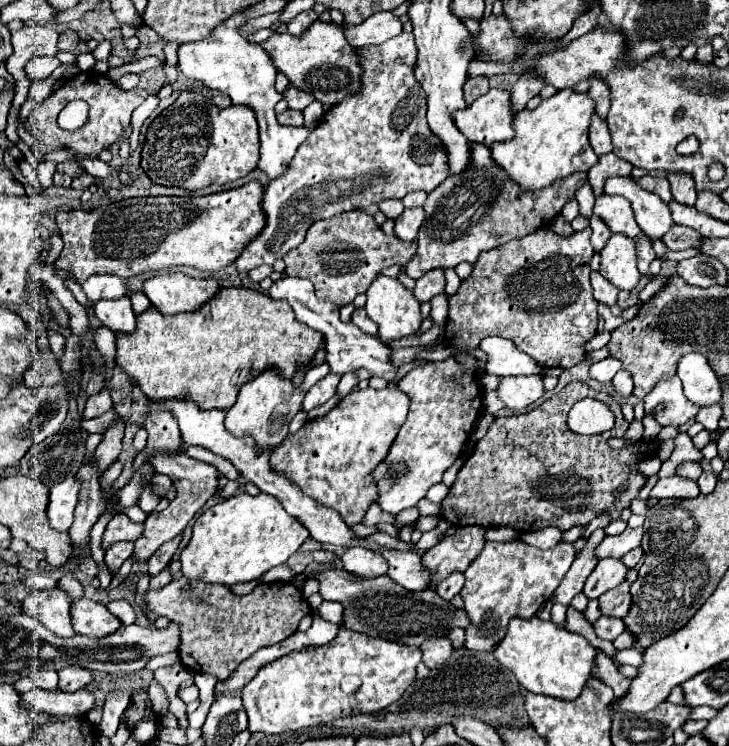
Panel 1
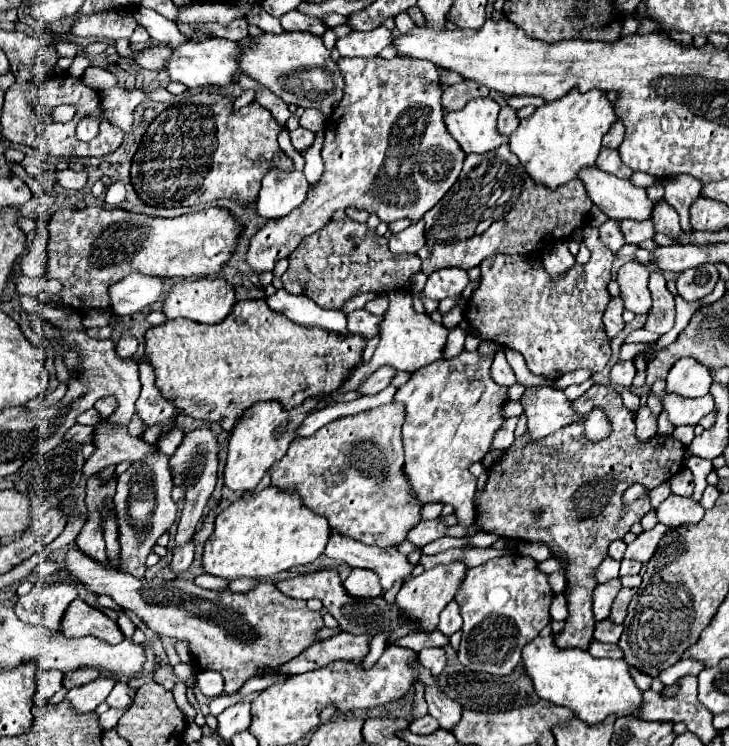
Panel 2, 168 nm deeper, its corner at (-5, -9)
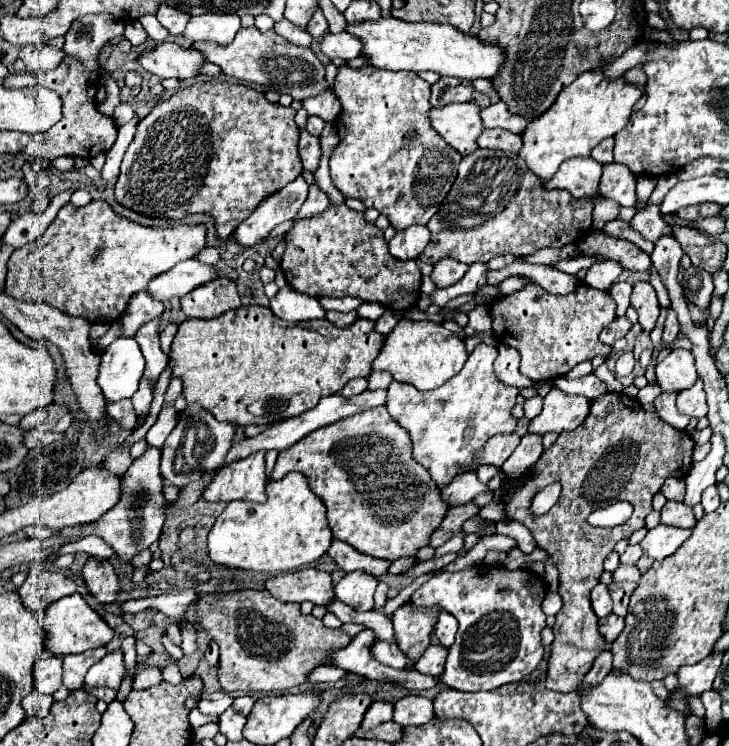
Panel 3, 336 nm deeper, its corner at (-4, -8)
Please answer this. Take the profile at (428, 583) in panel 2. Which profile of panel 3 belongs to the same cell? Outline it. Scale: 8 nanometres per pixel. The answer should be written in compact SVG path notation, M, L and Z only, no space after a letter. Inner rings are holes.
M403 605L399 607L391 619L395 619L395 641L397 647L411 659L411 667L417 663L421 653L429 647L431 631L437 623L439 611L433 615L425 615L417 611L417 607Z

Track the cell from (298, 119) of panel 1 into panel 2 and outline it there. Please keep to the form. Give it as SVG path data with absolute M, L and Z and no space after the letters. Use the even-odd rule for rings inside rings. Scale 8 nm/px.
M298 128L298 130L290 132L290 138L292 138L292 146L294 146L298 152L302 152L302 150L306 150L306 148L312 144L314 132L310 132L310 130L306 130L306 128Z

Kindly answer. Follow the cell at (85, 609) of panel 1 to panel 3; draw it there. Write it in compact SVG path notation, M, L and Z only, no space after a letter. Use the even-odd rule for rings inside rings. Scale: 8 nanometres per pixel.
M81 593L67 595L67 597L61 597L57 603L51 603L41 619L41 629L45 631L43 651L49 655L55 655L55 657L83 653L87 649L107 645L113 637L113 629L85 603Z

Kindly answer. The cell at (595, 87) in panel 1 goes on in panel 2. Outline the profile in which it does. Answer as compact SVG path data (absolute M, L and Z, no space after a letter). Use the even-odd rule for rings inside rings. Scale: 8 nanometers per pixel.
M618 118L612 124L612 128L608 130L608 134L602 138L602 146L606 146L606 148L618 148L622 144L622 140L624 140L624 124Z

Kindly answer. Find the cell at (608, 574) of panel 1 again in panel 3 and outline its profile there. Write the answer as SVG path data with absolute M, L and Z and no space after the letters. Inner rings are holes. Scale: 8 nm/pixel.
M599 583L599 585L593 587L593 591L591 591L591 607L593 607L597 617L605 617L605 615L611 613L611 597L609 597L607 585Z

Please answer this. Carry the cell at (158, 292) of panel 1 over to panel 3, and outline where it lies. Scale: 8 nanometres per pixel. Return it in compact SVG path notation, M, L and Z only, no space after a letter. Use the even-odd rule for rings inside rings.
M221 277L213 283L205 283L197 291L181 297L181 309L187 317L215 319L229 309L241 307L237 285L233 279Z

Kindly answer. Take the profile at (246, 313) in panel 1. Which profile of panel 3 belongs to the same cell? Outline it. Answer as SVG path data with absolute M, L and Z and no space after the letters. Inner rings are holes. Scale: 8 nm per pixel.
M249 305L227 311L215 319L183 321L173 339L169 359L173 375L183 381L183 397L187 403L199 401L217 421L231 421L235 425L269 425L313 409L321 397L335 395L355 377L369 377L371 363L379 355L383 343L385 335L375 331L375 321L371 319L357 319L353 325L339 329L327 319L287 323L267 307ZM255 401L263 403L261 415L249 411Z

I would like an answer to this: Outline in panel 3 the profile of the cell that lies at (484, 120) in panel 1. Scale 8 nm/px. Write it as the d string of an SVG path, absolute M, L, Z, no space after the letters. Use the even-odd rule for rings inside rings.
M451 103L447 107L429 109L431 127L445 139L447 145L457 149L461 155L475 151L477 135L483 131L479 117L479 105L473 103Z

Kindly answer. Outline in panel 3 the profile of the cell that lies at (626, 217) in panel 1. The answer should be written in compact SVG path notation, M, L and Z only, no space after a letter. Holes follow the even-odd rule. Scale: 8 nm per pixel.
M654 204L645 207L643 211L637 211L637 215L631 221L631 227L653 243L665 235L673 235L673 229L661 219L659 205Z

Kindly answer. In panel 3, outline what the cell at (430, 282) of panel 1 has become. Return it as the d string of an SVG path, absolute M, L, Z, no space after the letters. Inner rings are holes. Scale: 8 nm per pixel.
M441 259L433 265L433 273L431 279L439 285L439 287L449 287L453 283L457 283L465 273L467 273L467 265L455 259Z

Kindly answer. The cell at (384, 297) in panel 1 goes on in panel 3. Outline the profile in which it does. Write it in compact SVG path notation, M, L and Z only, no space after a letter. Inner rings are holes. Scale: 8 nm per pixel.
M401 319L393 329L393 333L387 335L387 341L379 357L373 361L373 369L385 369L393 375L395 381L409 383L419 391L429 391L441 387L447 379L459 373L465 361L467 361L467 349L465 341L459 335L447 331L439 323Z

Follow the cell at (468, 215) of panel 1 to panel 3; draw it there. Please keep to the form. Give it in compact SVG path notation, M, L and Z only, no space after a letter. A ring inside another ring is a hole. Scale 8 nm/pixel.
M477 149L469 155L465 155L459 163L459 175L441 203L437 215L429 221L431 231L431 243L425 247L421 261L423 263L437 263L443 257L451 257L457 261L463 261L467 265L471 263L487 263L497 255L529 255L537 249L545 247L565 247L569 243L575 243L583 235L591 231L591 211L593 205L589 199L575 199L569 195L569 191L543 191L541 179L531 173L525 159L517 155L505 155L505 151L489 151L489 149Z

